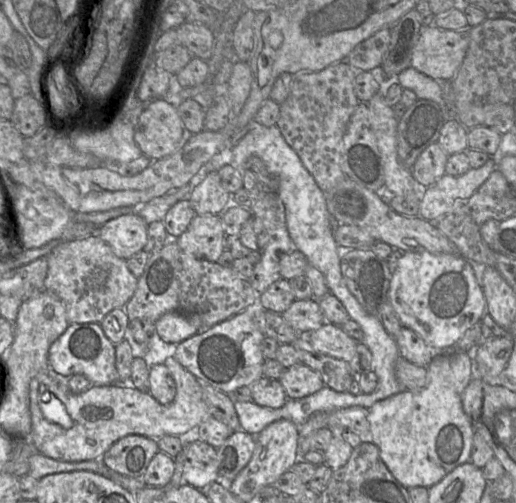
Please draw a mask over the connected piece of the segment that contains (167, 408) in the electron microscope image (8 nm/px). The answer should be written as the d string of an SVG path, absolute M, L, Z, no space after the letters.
M175 357L164 362L176 385L176 396L167 405L160 404L148 391L140 391L129 383L106 386L92 385L87 391L73 394L68 385L59 384L54 371L41 372L30 383L31 432L29 440L37 452L65 462L101 460L104 453L118 440L128 435L141 435L158 440L165 436L189 436L210 416L203 400L202 383L186 370Z

